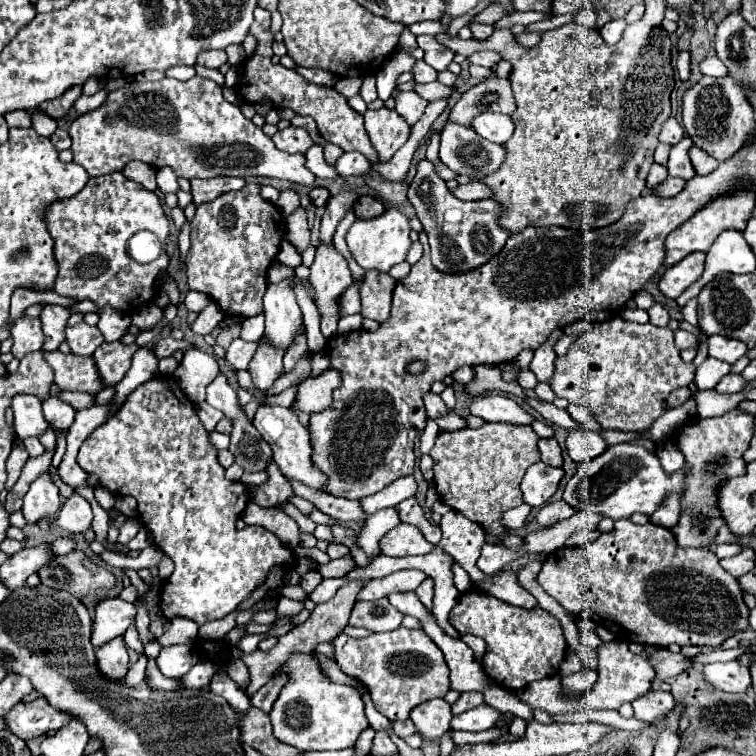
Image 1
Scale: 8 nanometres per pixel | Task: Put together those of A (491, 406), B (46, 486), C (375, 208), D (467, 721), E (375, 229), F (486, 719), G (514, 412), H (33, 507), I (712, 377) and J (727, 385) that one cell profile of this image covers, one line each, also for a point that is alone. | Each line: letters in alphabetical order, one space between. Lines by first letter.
A G
B H
C
D F
E
I
J

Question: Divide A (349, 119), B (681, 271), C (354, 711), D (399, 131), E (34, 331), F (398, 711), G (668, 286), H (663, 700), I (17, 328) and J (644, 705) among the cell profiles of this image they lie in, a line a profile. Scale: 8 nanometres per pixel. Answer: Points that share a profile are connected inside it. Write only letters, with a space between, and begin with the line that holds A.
A
B G
C
D
E I
F
H J

